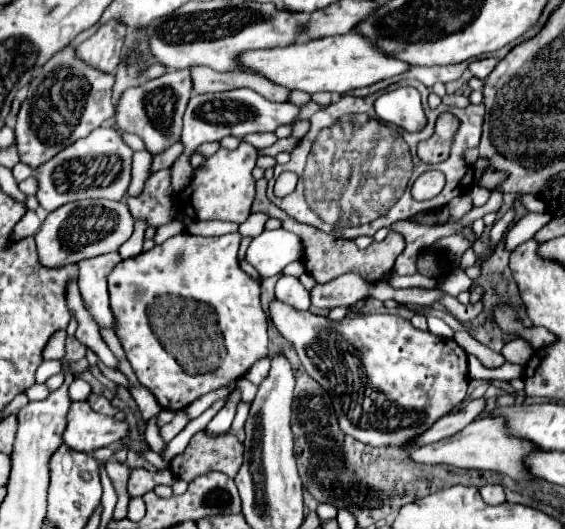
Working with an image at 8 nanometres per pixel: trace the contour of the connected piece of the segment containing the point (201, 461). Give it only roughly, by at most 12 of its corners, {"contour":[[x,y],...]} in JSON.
{"contour":[[201,430],[173,458],[173,474],[191,482],[199,474],[235,478],[243,444],[227,432]]}

